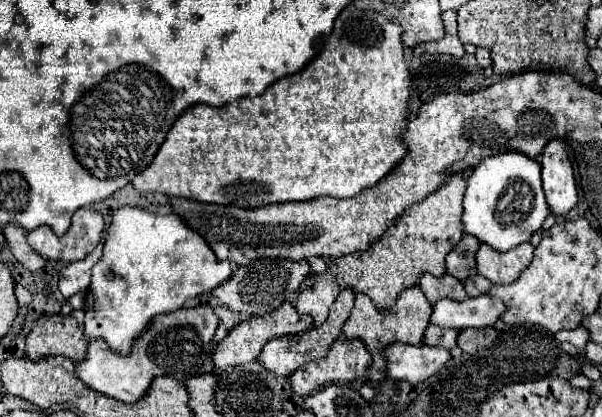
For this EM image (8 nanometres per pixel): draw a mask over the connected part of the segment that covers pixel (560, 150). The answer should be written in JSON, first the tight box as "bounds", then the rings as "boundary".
{"bounds":[541,140,577,218],"boundary":[[[551,140],[541,154],[543,192],[549,204],[549,212],[557,218],[569,214],[577,204],[577,188],[573,168],[565,152],[563,140]]]}

